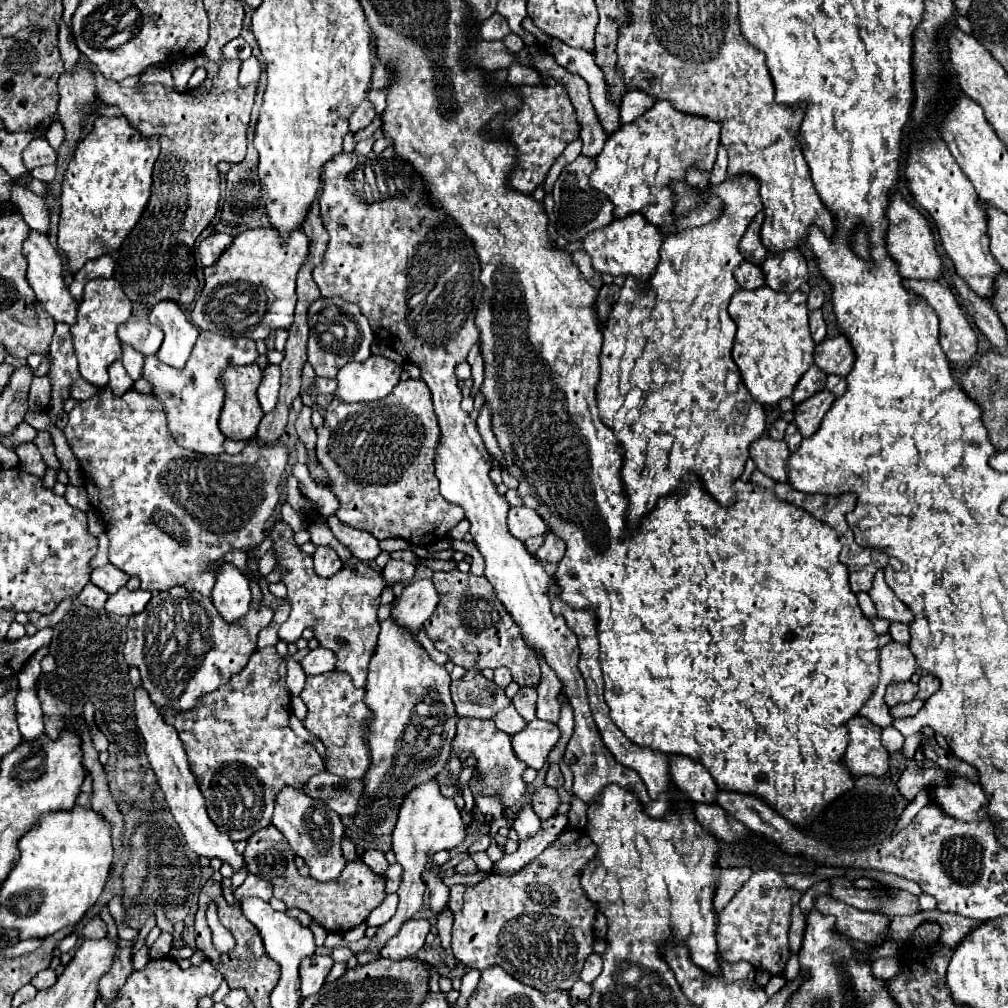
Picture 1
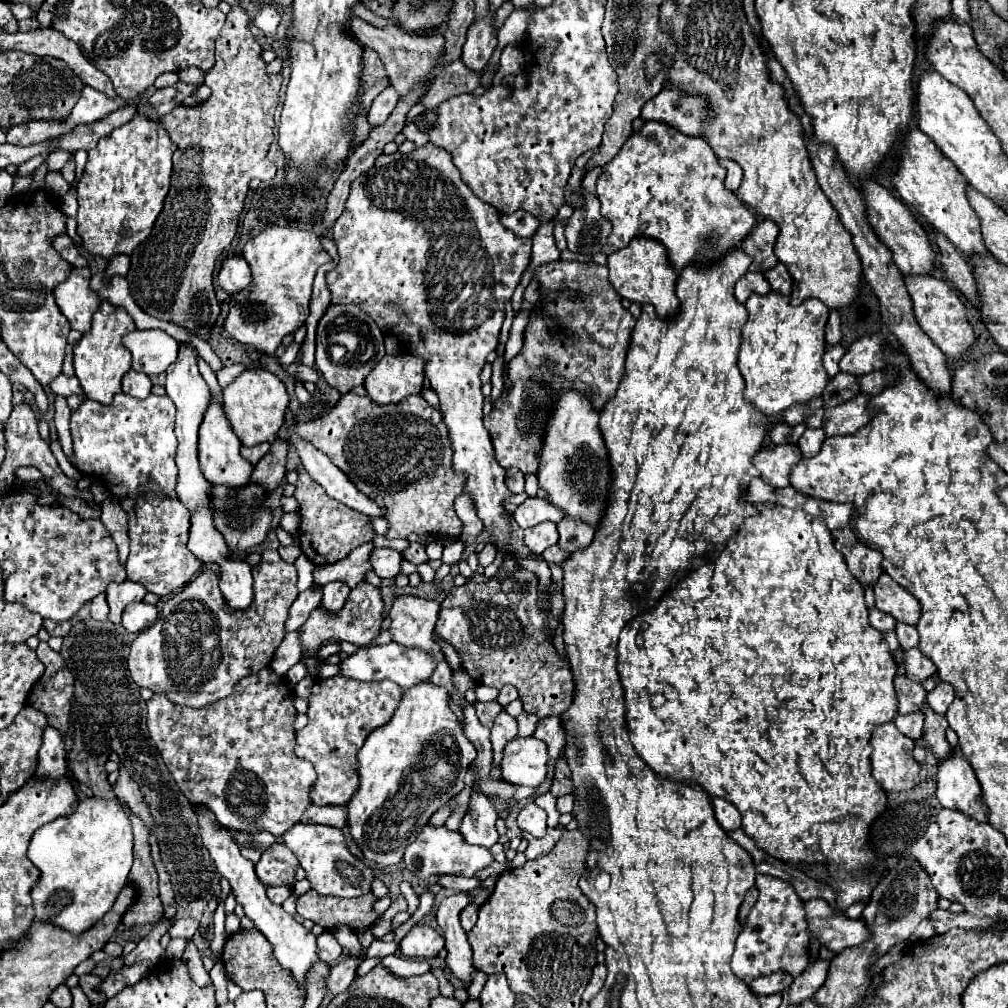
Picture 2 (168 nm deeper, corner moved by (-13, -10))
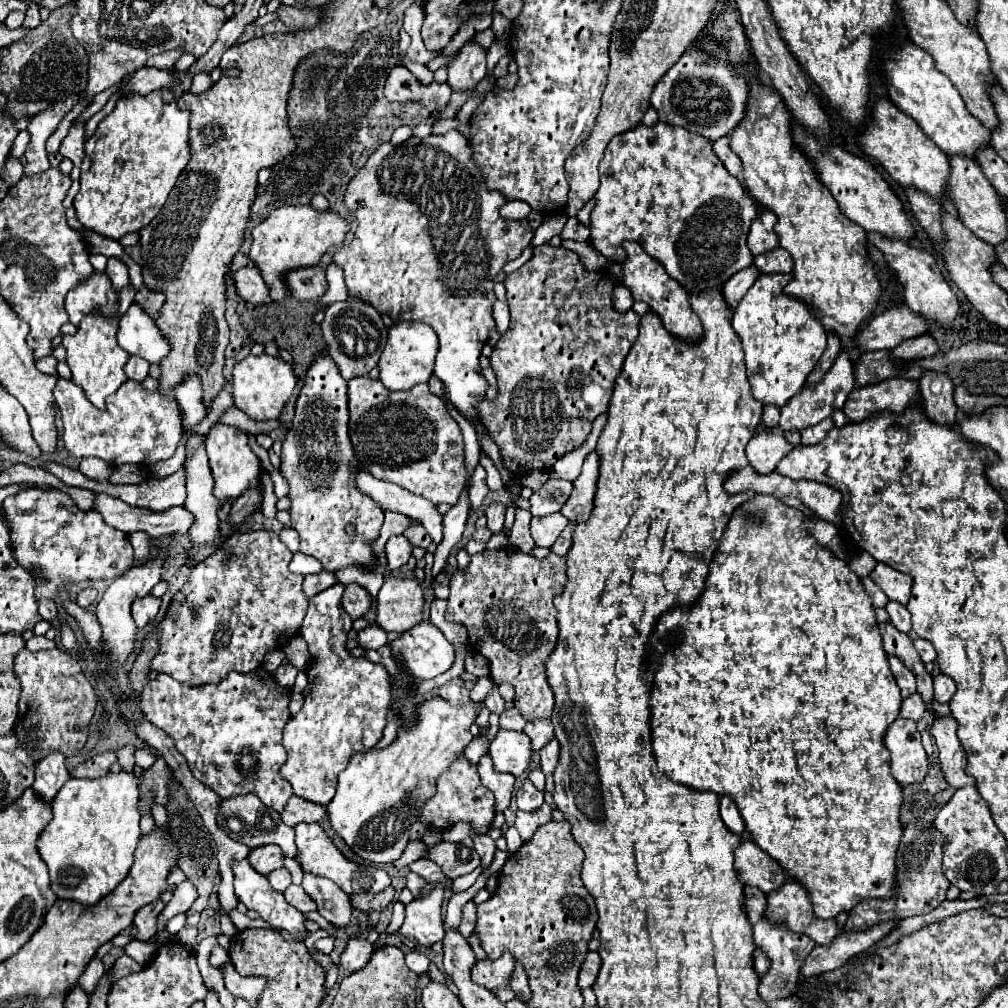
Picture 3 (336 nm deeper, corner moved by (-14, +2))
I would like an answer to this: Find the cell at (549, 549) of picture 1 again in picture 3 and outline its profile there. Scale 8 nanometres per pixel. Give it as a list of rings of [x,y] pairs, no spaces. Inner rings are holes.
[[[592,452],[586,456],[582,474],[574,480],[574,492],[560,510],[570,522],[580,524],[590,518],[596,496],[596,478],[598,478],[598,456],[596,452]]]

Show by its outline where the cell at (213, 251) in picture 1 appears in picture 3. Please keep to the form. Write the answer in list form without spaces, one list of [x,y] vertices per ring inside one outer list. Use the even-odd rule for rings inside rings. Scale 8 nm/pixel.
[[[248,264],[240,270],[234,272],[234,284],[236,284],[236,290],[238,294],[252,302],[252,304],[262,304],[262,302],[270,302],[268,298],[268,290],[266,290],[266,284],[262,284],[262,276],[258,272],[256,266]]]

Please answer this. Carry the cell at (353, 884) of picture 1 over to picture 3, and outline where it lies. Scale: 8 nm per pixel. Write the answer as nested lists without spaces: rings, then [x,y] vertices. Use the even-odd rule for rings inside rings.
[[[276,844],[254,848],[248,854],[248,860],[250,860],[252,868],[264,876],[268,876],[272,870],[284,866],[284,854],[282,854],[280,846],[276,846]]]

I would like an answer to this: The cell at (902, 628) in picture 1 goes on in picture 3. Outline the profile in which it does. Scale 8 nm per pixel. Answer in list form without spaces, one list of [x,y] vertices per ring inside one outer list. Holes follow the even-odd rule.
[[[888,602],[886,612],[890,614],[890,622],[892,622],[898,630],[902,630],[902,632],[906,632],[906,634],[910,634],[910,632],[912,632],[910,612],[908,612],[902,604],[898,604],[898,602]]]

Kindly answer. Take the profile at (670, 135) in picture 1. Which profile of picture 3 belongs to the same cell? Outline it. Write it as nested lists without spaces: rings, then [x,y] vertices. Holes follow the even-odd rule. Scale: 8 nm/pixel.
[[[656,122],[654,126],[638,124],[618,134],[600,162],[600,188],[596,192],[596,206],[590,214],[590,240],[598,252],[614,262],[622,262],[622,242],[636,240],[686,290],[704,290],[726,282],[738,270],[752,264],[746,234],[754,218],[754,200],[722,166],[718,156],[712,152],[712,142],[708,138],[666,122]]]

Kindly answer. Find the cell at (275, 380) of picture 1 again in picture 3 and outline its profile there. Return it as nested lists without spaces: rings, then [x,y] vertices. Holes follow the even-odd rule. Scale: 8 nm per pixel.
[[[360,468],[352,470],[352,476],[356,482],[356,488],[362,494],[370,496],[382,510],[400,512],[420,520],[426,532],[432,536],[432,542],[434,544],[442,542],[442,514],[436,510],[436,504],[426,502],[424,498],[418,498],[396,484],[380,482],[370,472],[364,472]]]

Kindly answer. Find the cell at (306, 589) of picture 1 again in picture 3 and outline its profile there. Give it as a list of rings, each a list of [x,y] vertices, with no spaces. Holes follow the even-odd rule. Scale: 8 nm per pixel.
[[[348,584],[342,596],[342,606],[352,620],[358,620],[370,610],[372,596],[360,584]]]

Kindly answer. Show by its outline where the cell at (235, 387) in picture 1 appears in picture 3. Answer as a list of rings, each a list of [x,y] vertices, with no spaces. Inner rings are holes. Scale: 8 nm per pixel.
[[[268,354],[262,356],[246,356],[232,370],[232,396],[234,406],[246,412],[252,420],[272,420],[278,418],[284,404],[292,396],[296,386],[296,378],[292,366],[282,358],[272,358]]]

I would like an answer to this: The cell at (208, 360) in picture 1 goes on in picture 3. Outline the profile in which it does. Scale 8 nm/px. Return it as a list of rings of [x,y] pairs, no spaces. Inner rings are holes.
[[[214,424],[210,432],[206,434],[206,452],[210,458],[210,468],[214,476],[214,496],[222,500],[232,500],[238,498],[248,486],[258,484],[258,474],[262,470],[258,456],[252,452],[248,446],[246,434],[236,428],[236,426],[226,426],[226,424]]]

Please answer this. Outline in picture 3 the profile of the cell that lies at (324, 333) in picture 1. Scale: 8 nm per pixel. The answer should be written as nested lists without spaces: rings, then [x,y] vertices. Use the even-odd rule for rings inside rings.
[[[354,298],[330,304],[324,310],[324,320],[320,328],[326,342],[326,352],[338,364],[344,380],[366,376],[378,364],[378,358],[386,346],[386,336],[388,336],[388,328],[384,326],[380,314],[370,304]]]

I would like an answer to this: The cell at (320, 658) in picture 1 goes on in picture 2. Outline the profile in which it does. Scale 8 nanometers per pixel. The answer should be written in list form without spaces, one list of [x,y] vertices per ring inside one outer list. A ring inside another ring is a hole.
[[[389,642],[385,646],[361,648],[357,654],[353,654],[341,662],[341,674],[347,678],[365,680],[365,682],[387,678],[387,680],[397,682],[403,690],[407,690],[419,682],[429,682],[435,668],[437,668],[437,660],[433,658],[433,654],[419,650],[419,648],[405,648],[397,642]]]

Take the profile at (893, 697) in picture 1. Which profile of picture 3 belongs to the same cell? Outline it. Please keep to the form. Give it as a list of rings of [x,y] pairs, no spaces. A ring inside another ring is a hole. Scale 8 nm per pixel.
[[[888,656],[888,662],[890,662],[890,670],[892,670],[892,674],[894,674],[894,678],[896,678],[896,682],[898,682],[900,690],[902,690],[902,698],[908,698],[910,694],[914,694],[916,692],[914,674],[894,656]]]

